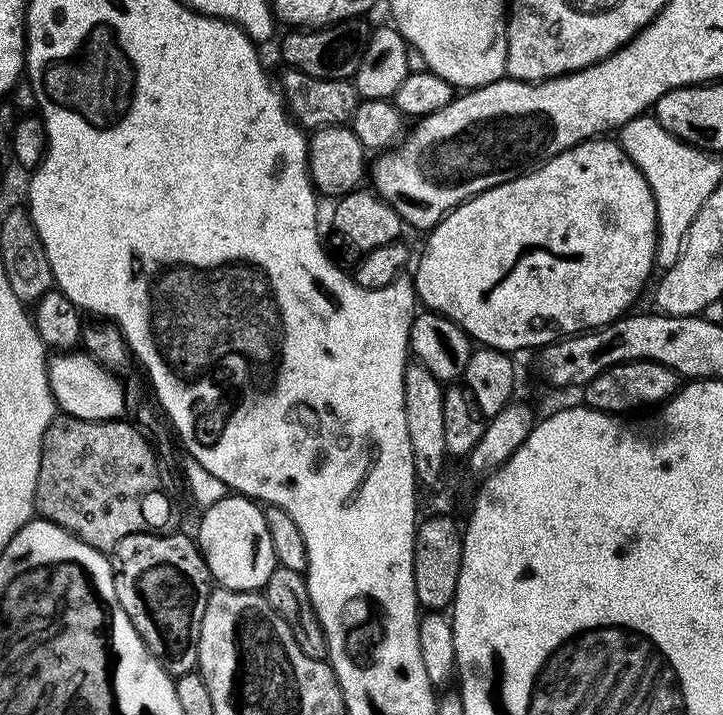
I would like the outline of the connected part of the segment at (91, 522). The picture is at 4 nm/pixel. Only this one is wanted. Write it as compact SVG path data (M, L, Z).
M60 414L48 425L42 438L35 511L105 554L111 553L130 534L163 533L172 520L172 500L164 489L156 452L143 436L145 433L135 423L126 421L124 418L83 420Z

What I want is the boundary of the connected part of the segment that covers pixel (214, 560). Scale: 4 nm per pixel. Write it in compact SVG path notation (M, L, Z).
M227 494L209 508L203 509L198 547L208 563L208 575L221 588L239 592L263 589L276 569L274 542L266 530L264 508L257 501L239 494Z

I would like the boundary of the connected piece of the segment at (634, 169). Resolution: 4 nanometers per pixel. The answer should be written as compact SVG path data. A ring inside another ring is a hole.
M593 138L585 140L583 144L575 144L573 148L567 148L566 151L551 156L527 174L471 196L452 209L444 219L438 221L435 228L427 233L428 241L424 244L424 253L416 264L414 287L419 303L425 309L449 316L477 345L499 348L501 352L509 354L516 354L519 348L539 350L545 344L555 344L563 337L601 328L621 319L631 309L628 307L639 298L640 291L647 286L648 279L652 276L652 268L657 267L656 203L650 186L638 170L638 166L630 162L630 158L620 149L615 139L608 139L612 138Z

